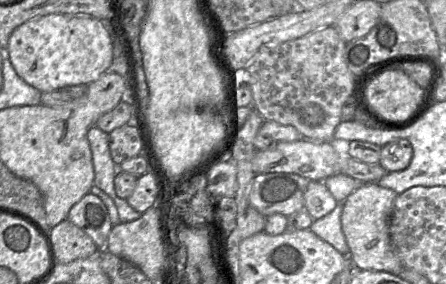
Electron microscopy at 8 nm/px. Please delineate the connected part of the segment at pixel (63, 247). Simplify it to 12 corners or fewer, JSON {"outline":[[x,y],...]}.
{"outline":[[67,219],[51,230],[59,263],[86,259],[94,241]]}

